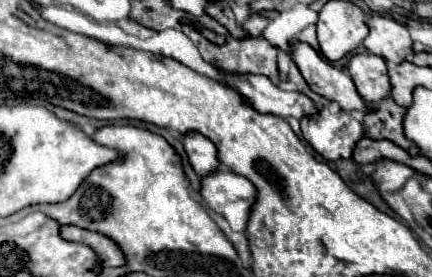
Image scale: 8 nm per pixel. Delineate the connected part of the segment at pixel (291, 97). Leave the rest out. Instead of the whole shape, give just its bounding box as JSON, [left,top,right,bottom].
[225,73,319,119]

